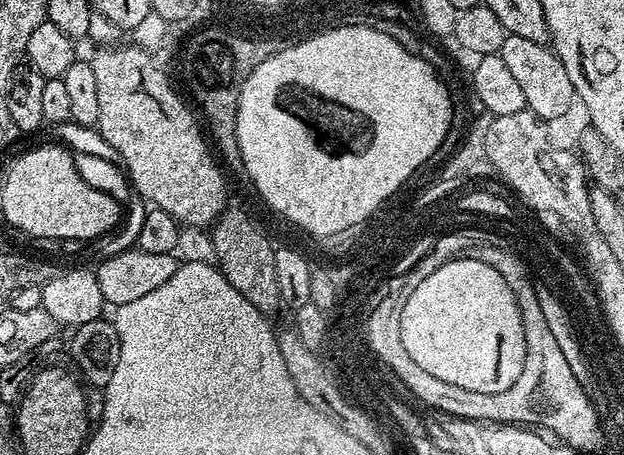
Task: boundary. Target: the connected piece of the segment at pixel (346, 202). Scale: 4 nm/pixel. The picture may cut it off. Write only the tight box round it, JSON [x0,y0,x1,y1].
[237,26,451,232]

